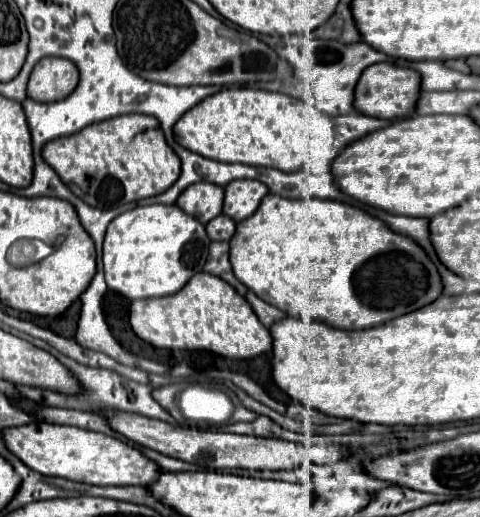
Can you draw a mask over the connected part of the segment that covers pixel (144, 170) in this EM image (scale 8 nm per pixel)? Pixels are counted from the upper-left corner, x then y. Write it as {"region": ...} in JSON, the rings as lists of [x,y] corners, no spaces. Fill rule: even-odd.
{"region":[[[119,115],[107,121],[93,123],[69,137],[53,139],[43,147],[43,159],[55,169],[61,181],[77,197],[85,199],[85,203],[97,209],[115,209],[131,201],[165,193],[177,181],[179,171],[181,171],[181,159],[167,145],[159,121],[151,115]]]}

